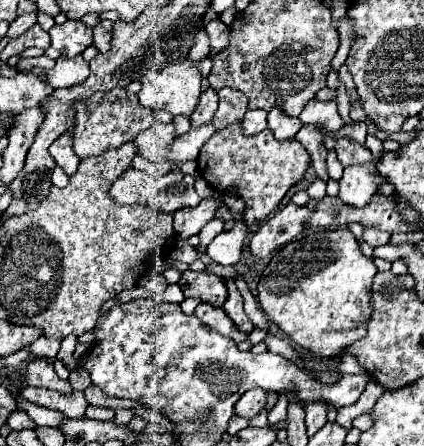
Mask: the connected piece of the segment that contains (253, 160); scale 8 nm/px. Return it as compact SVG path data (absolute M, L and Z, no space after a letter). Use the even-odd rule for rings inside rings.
M240 124L218 130L202 146L198 156L198 174L216 188L216 192L244 200L246 226L258 226L264 218L268 218L268 214L278 208L286 192L304 178L308 166L310 154L298 140L278 142L268 128L256 136L244 136Z

